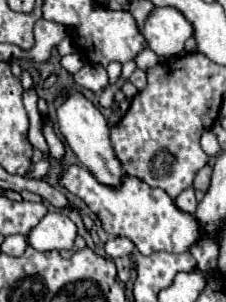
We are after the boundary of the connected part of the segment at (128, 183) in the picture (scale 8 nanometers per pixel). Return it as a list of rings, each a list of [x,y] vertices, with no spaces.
[[[68,166],[60,184],[88,204],[88,208],[100,218],[102,228],[108,234],[132,240],[138,252],[144,256],[150,256],[152,252],[158,252],[158,250],[180,254],[180,252],[186,252],[200,238],[198,222],[192,214],[182,214],[174,206],[174,200],[164,190],[150,188],[146,186],[146,182],[138,178],[126,176],[122,188],[110,190],[108,186],[102,186],[100,182],[96,182],[96,178],[86,168]]]

